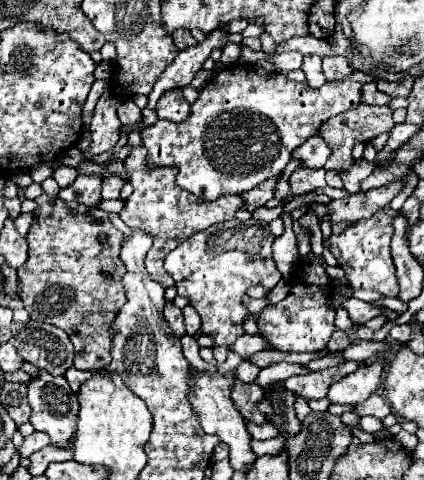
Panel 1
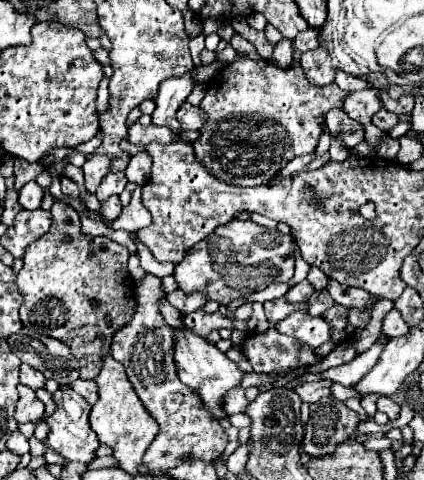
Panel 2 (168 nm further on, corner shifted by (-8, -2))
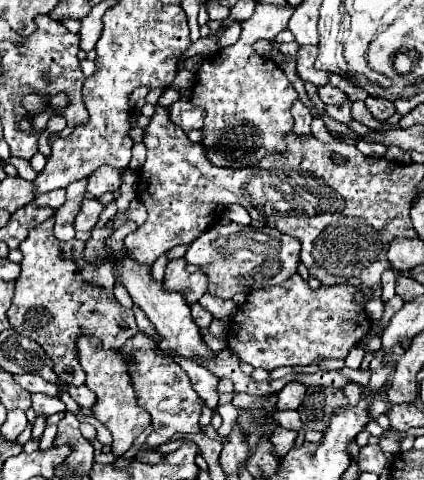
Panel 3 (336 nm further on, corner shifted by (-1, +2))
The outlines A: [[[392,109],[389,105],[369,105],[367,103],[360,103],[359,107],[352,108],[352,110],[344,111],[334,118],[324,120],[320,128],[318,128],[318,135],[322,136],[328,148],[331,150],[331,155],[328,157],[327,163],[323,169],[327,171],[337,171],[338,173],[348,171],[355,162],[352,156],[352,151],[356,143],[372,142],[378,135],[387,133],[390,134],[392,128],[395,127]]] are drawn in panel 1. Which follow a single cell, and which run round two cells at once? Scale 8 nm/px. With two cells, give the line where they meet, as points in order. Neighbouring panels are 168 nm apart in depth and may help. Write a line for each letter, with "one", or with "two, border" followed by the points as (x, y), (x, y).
A: one

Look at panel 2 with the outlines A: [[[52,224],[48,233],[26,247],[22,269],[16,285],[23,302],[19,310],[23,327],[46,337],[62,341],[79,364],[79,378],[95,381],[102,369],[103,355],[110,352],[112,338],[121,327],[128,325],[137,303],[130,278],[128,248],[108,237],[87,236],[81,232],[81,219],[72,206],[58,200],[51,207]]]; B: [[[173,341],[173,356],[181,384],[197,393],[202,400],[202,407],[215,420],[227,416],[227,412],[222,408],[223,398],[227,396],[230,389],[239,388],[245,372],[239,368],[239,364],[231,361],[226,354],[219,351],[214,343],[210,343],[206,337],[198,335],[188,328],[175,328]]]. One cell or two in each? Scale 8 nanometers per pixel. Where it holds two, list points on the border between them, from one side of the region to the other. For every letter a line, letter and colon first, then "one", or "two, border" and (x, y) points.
A: one
B: one

